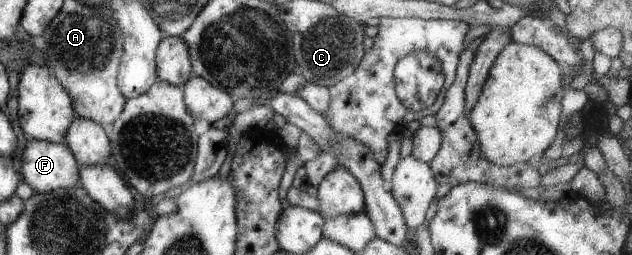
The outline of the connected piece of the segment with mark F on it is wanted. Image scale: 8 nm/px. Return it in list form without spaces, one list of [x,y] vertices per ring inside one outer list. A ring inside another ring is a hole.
[[[29,139],[22,153],[24,184],[35,192],[46,194],[58,188],[69,188],[79,185],[80,164],[66,144],[44,140]]]

